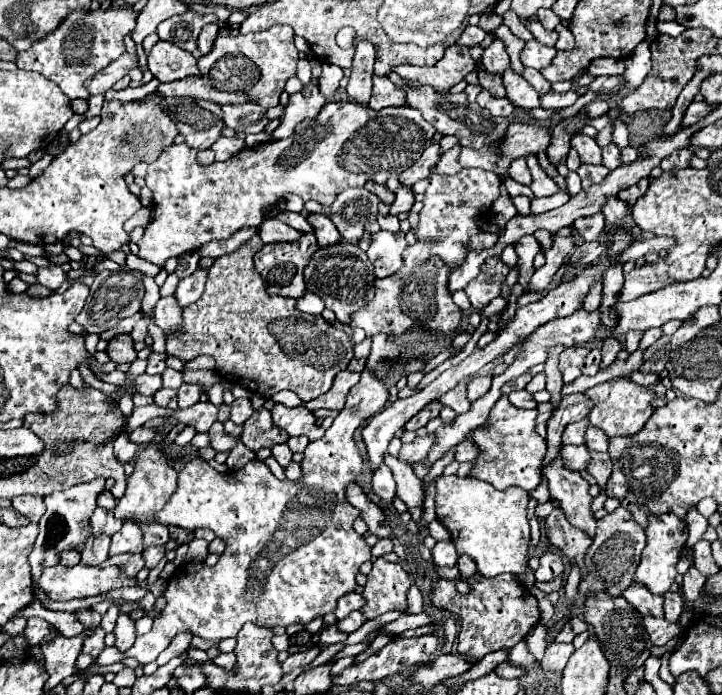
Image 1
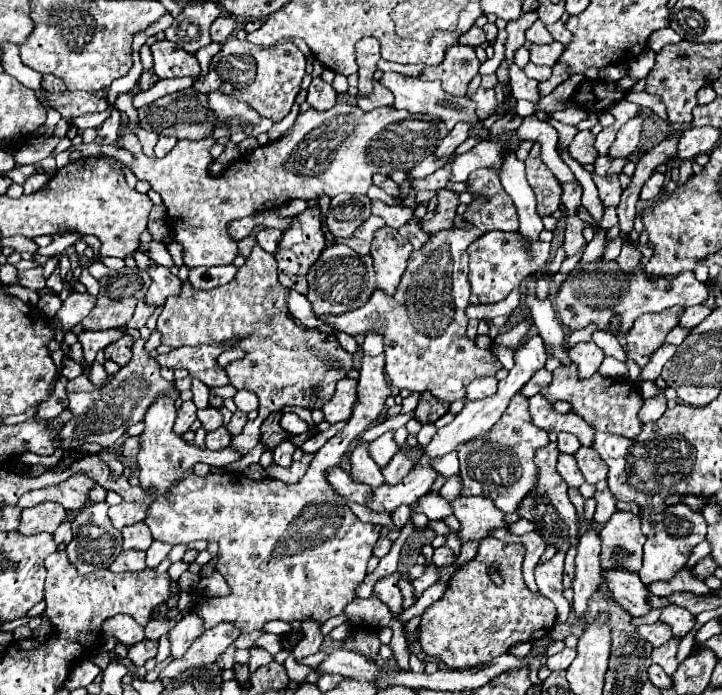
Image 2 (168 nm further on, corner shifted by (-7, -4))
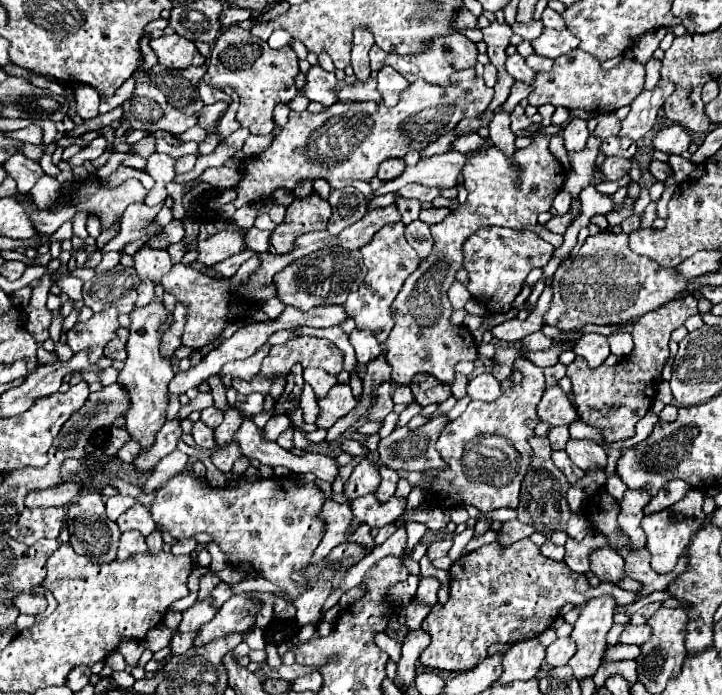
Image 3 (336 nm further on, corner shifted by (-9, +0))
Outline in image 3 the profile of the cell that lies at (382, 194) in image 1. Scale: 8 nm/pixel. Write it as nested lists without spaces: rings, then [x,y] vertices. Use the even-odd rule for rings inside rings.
[[[388,159],[384,163],[380,163],[380,169],[378,169],[378,177],[382,181],[390,181],[394,177],[400,177],[400,173],[406,169],[404,161],[402,159]]]

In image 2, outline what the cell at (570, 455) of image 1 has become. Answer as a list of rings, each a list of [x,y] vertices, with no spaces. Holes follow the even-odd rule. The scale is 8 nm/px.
[[[558,455],[558,465],[556,465],[560,477],[568,483],[568,487],[580,487],[584,483],[584,477],[582,473],[578,473],[578,467],[576,467],[576,459],[574,455]]]

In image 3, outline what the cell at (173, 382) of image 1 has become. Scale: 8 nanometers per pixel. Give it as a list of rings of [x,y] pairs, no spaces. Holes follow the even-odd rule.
[[[180,303],[176,305],[176,311],[174,311],[174,323],[172,327],[162,335],[162,355],[170,361],[174,357],[174,349],[180,345],[180,333],[184,331],[184,313],[186,313],[186,307],[182,307]]]

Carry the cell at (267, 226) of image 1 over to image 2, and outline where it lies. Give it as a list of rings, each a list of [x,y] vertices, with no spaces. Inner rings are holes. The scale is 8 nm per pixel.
[[[262,229],[260,233],[256,233],[256,243],[262,249],[266,249],[268,253],[274,253],[276,243],[278,243],[280,237],[282,237],[282,231],[280,229]]]

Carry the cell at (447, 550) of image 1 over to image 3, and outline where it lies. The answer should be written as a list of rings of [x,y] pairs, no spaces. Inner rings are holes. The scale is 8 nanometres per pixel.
[[[444,539],[444,541],[436,541],[436,543],[432,543],[432,545],[428,547],[428,557],[430,557],[430,561],[448,555],[450,547],[452,547],[452,541],[450,541],[450,539]]]

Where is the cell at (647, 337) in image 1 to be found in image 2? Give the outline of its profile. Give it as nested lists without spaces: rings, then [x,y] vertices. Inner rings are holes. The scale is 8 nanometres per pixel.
[[[674,327],[668,335],[666,335],[666,343],[672,343],[672,345],[680,345],[684,339],[686,339],[686,335],[690,333],[690,329],[684,329],[684,327]]]

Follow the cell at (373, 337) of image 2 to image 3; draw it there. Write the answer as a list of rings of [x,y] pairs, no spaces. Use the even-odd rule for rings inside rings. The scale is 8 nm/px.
[[[390,223],[386,227],[382,227],[374,239],[360,249],[362,257],[364,257],[364,265],[368,267],[368,275],[362,281],[360,289],[350,293],[344,307],[348,309],[350,317],[356,321],[358,329],[368,329],[374,333],[374,337],[384,343],[388,333],[394,327],[392,315],[390,315],[390,305],[394,301],[394,297],[398,295],[398,291],[402,289],[404,281],[408,279],[408,275],[416,269],[416,265],[420,263],[418,253],[408,245],[408,241],[404,239],[404,223]]]

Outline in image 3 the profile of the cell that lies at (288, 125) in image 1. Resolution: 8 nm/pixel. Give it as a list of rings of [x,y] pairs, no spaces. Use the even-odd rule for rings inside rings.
[[[314,65],[314,67],[310,67],[306,79],[308,79],[308,83],[304,87],[304,95],[310,101],[318,101],[322,105],[332,105],[338,101],[336,99],[338,79],[334,73],[328,73],[320,65]]]

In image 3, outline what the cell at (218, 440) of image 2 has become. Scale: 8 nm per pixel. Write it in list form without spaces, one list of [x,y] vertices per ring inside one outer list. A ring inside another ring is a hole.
[[[196,421],[194,429],[192,429],[192,437],[196,441],[198,447],[202,449],[214,449],[216,447],[216,439],[214,439],[214,429],[204,425],[204,421]]]

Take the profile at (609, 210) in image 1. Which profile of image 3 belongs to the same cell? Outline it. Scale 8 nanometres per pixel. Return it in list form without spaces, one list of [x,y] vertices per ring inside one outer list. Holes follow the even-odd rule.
[[[608,157],[604,163],[602,163],[602,175],[606,181],[618,181],[622,179],[624,175],[630,173],[630,167],[632,163],[630,161],[622,161],[620,157]]]

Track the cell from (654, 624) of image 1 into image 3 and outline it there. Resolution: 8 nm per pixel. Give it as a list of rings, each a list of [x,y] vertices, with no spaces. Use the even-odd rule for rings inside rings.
[[[628,625],[620,635],[620,643],[642,645],[650,639],[650,635],[652,635],[652,629],[648,625]]]

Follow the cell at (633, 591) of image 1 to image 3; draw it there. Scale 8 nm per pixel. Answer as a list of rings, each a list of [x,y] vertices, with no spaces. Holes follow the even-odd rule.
[[[602,547],[590,555],[590,571],[600,579],[618,585],[624,575],[624,559],[610,547]]]

